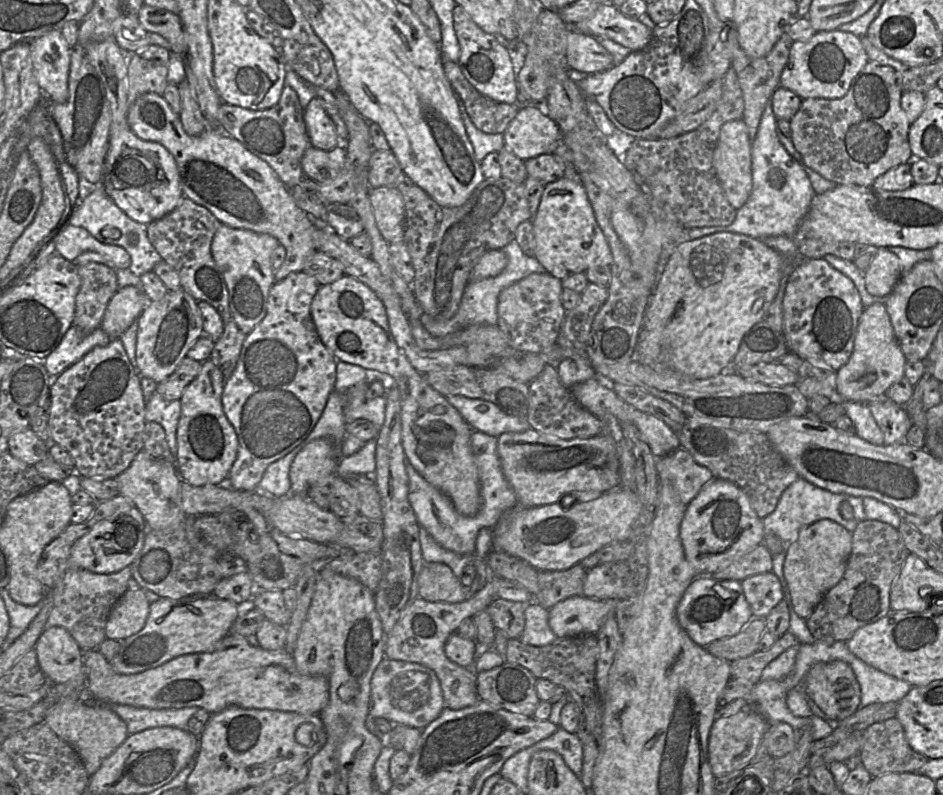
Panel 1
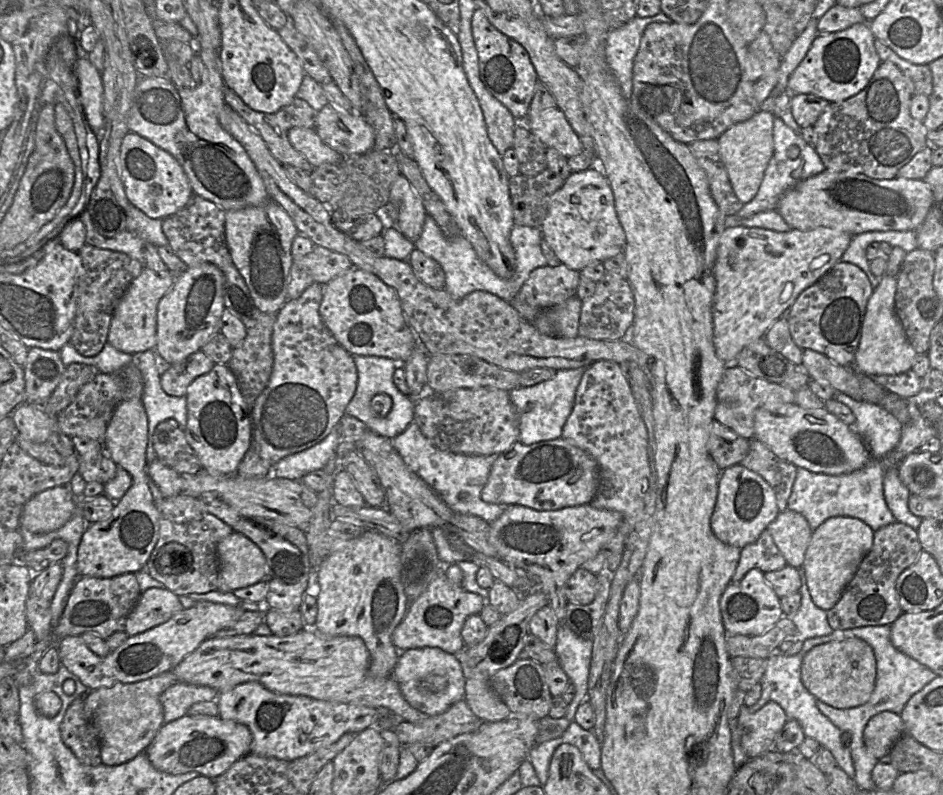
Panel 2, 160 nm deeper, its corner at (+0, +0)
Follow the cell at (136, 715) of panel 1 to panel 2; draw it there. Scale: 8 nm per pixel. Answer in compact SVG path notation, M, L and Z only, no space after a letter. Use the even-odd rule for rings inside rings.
M175 683L160 696L164 724L187 715L193 704L217 700L219 692L208 686Z

